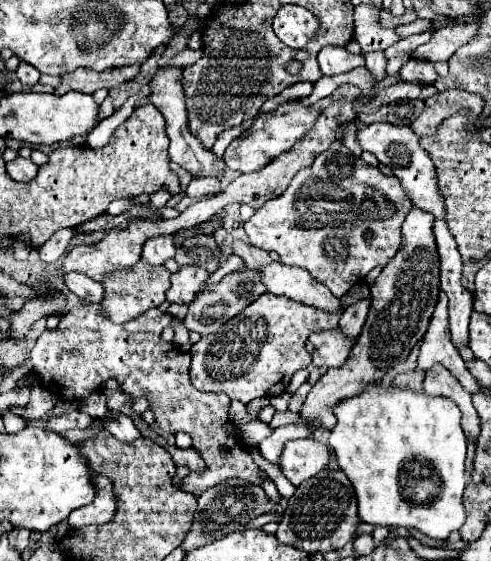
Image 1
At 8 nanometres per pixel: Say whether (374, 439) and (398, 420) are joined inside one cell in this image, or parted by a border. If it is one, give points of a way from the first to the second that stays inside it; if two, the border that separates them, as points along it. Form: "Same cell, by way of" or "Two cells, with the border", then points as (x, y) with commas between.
Same cell, by way of (387, 434)

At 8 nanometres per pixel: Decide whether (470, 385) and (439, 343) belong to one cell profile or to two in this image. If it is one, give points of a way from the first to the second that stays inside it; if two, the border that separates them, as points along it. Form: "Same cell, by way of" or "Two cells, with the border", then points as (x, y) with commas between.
Same cell, by way of (448, 361)

